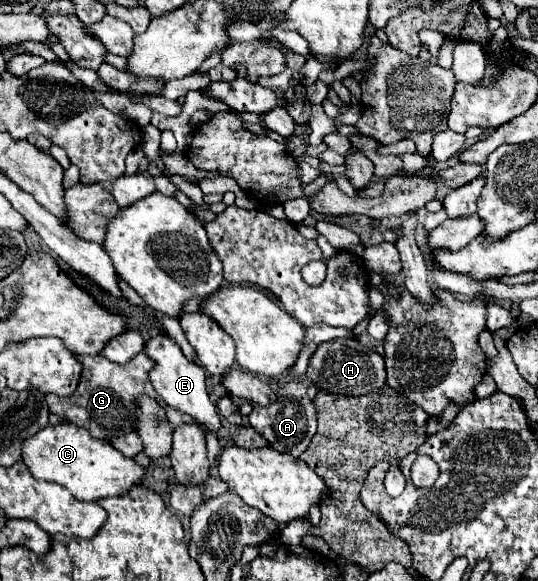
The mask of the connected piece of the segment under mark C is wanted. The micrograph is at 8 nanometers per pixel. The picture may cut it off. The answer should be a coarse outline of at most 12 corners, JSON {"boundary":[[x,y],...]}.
{"boundary":[[71,422],[23,442],[37,480],[81,502],[123,496],[145,468]]}

